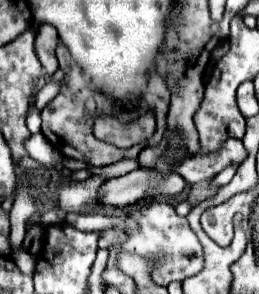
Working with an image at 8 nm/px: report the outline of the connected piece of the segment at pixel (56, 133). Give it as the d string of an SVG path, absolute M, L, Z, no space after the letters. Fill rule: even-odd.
M58 44L56 48L56 56L58 56L58 62L60 62L60 70L64 72L64 84L60 86L60 92L56 94L56 98L42 110L42 134L46 136L46 140L66 158L74 158L74 160L84 160L84 162L90 162L94 166L108 166L108 164L114 164L122 158L128 158L128 152L132 154L132 150L122 150L122 148L116 148L112 144L104 144L104 142L98 142L94 136L92 136L92 124L94 124L94 116L86 110L86 102L92 100L94 104L100 104L100 102L114 102L112 98L104 96L104 94L98 94L94 90L90 90L80 74L80 66L72 60L68 48L64 44Z

